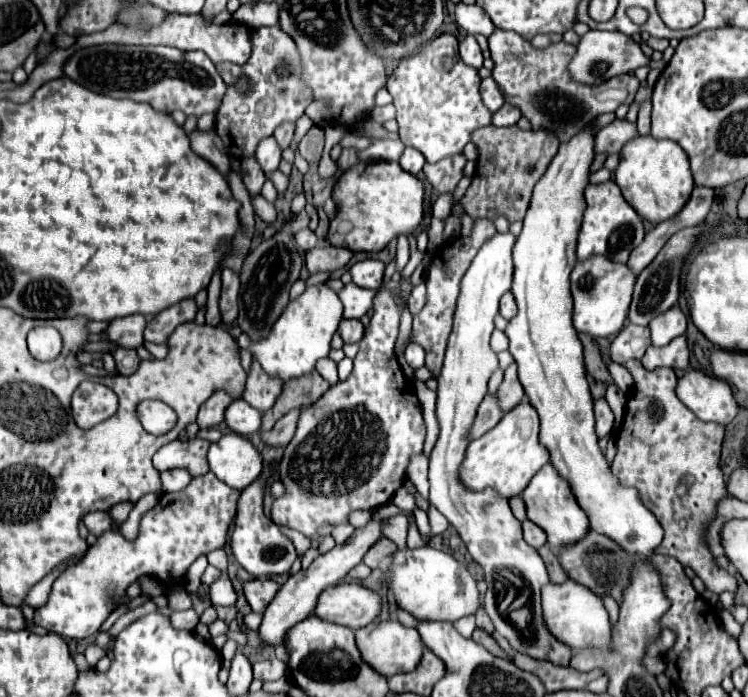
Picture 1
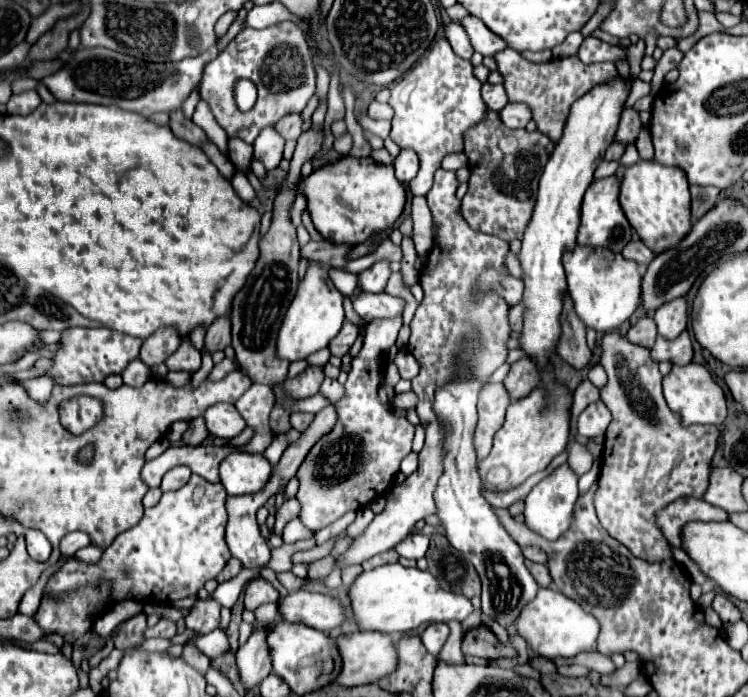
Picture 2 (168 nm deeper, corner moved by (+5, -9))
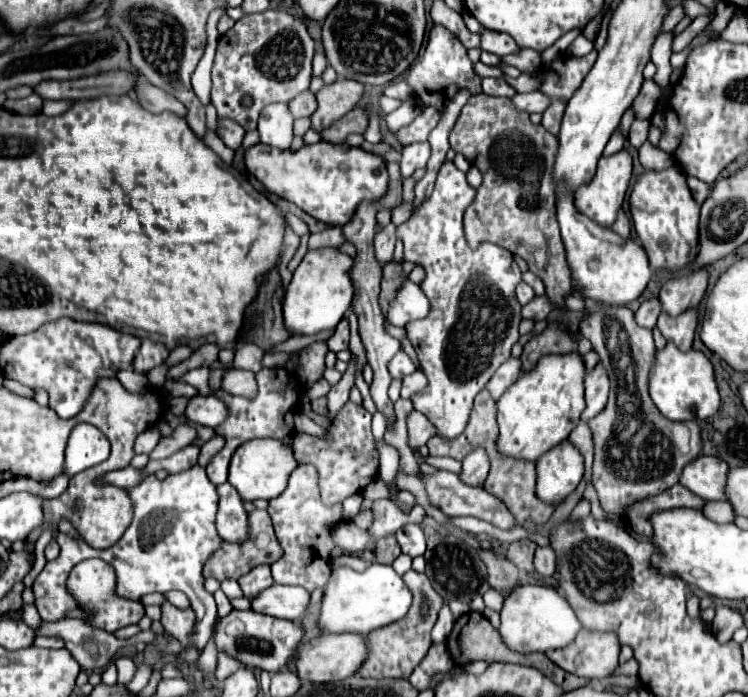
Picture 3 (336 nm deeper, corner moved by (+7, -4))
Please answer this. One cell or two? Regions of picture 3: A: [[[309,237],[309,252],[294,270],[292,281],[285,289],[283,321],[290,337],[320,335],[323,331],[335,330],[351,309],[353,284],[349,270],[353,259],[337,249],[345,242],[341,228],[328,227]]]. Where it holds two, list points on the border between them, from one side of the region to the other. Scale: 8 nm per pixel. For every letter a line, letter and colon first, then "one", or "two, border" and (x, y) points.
A: two, border (336, 247), (319, 247), (309, 250)

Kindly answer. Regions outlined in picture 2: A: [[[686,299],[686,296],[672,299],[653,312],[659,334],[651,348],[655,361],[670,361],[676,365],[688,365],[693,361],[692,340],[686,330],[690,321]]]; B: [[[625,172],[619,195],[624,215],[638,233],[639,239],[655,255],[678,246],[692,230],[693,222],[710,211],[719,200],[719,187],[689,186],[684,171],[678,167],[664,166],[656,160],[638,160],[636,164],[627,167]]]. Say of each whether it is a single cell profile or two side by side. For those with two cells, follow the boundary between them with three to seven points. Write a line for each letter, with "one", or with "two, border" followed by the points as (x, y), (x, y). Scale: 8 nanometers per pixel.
A: two, border (685, 330), (682, 330), (673, 338), (659, 334)
B: two, border (689, 186), (690, 204), (692, 222)

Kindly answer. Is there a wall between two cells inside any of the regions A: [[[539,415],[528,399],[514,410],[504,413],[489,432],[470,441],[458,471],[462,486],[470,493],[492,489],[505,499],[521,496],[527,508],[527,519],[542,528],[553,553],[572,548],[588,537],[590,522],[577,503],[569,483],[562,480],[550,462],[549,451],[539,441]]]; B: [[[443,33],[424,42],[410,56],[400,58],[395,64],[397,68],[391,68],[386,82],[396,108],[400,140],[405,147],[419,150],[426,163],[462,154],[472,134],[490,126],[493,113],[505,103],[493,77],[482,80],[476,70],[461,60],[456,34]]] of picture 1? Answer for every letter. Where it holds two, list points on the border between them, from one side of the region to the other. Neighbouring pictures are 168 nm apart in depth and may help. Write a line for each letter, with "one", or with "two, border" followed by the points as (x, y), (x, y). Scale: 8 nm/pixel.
A: two, border (549, 462), (545, 463), (532, 476), (520, 495)
B: two, border (482, 80), (479, 85), (479, 95), (482, 103), (492, 113)

